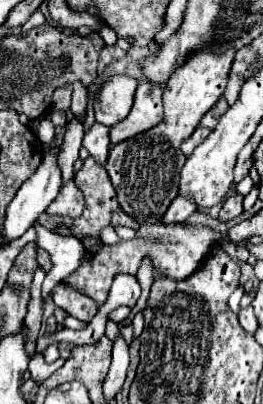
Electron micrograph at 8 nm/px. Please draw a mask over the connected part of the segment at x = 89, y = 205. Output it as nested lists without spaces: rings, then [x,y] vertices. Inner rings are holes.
[[[87,157],[83,167],[75,175],[75,183],[85,195],[83,215],[79,219],[63,219],[63,217],[51,217],[43,213],[39,215],[37,223],[47,229],[65,223],[73,229],[75,235],[89,235],[89,233],[99,235],[101,229],[109,225],[111,213],[119,209],[117,195],[109,181],[109,175],[101,163],[93,161],[93,157]]]

